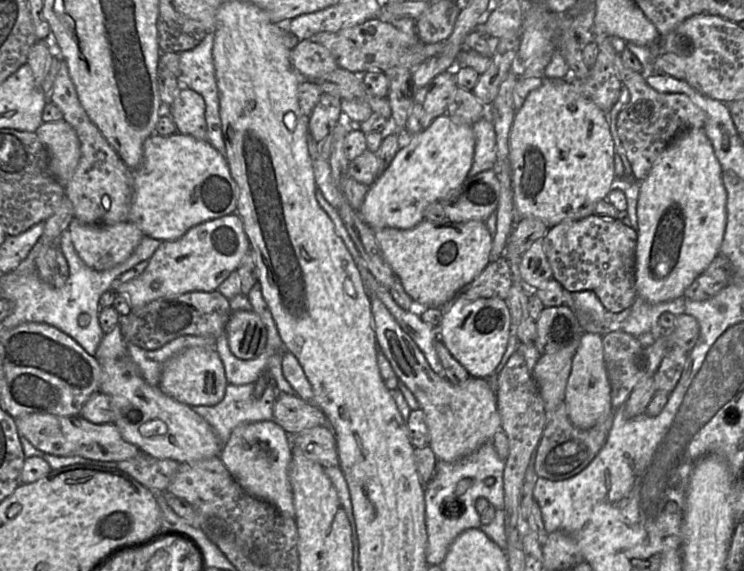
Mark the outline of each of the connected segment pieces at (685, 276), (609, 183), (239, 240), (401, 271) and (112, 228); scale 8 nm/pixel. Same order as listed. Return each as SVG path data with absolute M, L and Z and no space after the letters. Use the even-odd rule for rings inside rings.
M694 128L678 134L661 152L648 176L640 181L635 267L638 297L655 304L684 296L686 289L720 253L727 223L726 204L721 166L704 129Z
M543 77L543 84L531 91L523 106L515 113L510 131L510 161L512 166L512 184L514 190L514 203L517 212L522 217L537 218L549 228L563 221L580 220L595 213L595 206L600 200L607 198L614 187L615 175L615 146L610 131L608 114L604 113L591 99L587 98L573 86L569 79L550 79Z
M237 213L205 221L190 228L177 240L163 241L148 260L146 269L133 280L122 283L118 278L111 289L127 296L131 309L166 297L188 292L212 292L235 270L250 250L242 219Z
M424 219L411 229L381 228L375 230L375 235L395 276L419 309L437 307L445 310L461 289L490 263L493 236L482 221L453 223Z
M73 219L68 231L78 256L87 266L97 271L111 269L126 261L145 236L131 222L119 222L113 225L88 225Z

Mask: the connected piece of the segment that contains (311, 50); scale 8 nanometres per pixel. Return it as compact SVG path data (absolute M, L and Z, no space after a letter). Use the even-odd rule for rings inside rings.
M310 39L299 41L292 51L292 62L304 80L314 80L338 68L328 49Z

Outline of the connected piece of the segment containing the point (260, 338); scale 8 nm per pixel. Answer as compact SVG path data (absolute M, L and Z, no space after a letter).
M232 311L225 326L230 351L237 358L258 357L267 344L267 329L254 311Z

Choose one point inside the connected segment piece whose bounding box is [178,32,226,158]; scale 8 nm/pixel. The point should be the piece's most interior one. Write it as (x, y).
(197, 68)

